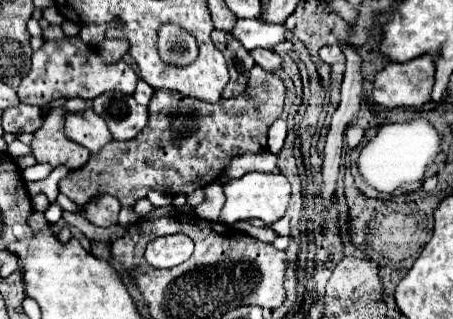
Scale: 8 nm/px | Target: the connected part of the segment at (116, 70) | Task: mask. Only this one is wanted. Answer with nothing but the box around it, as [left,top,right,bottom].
[18,37,138,105]

